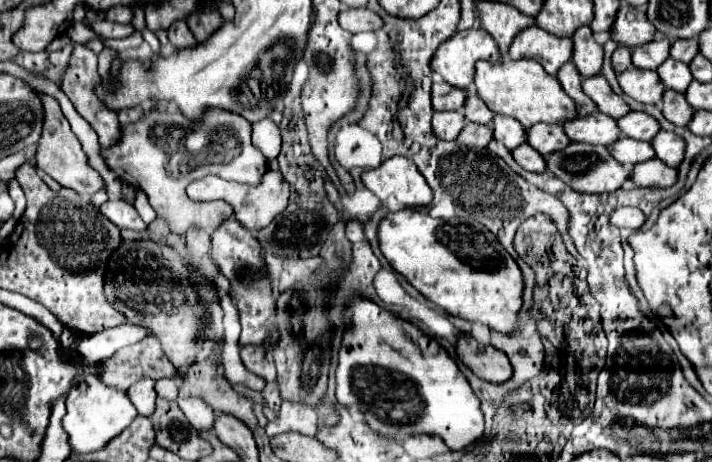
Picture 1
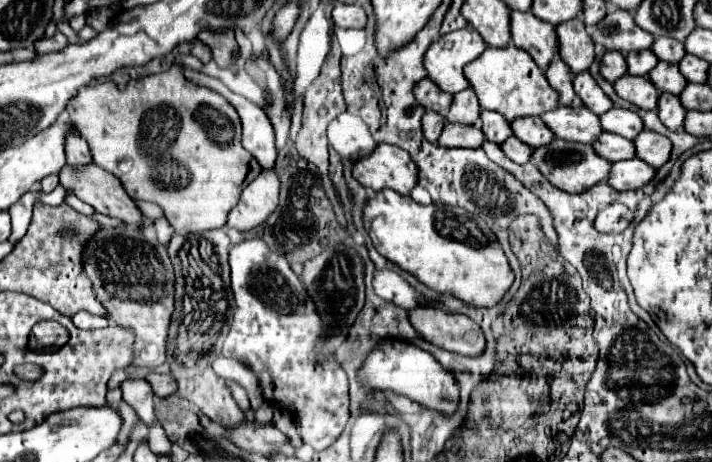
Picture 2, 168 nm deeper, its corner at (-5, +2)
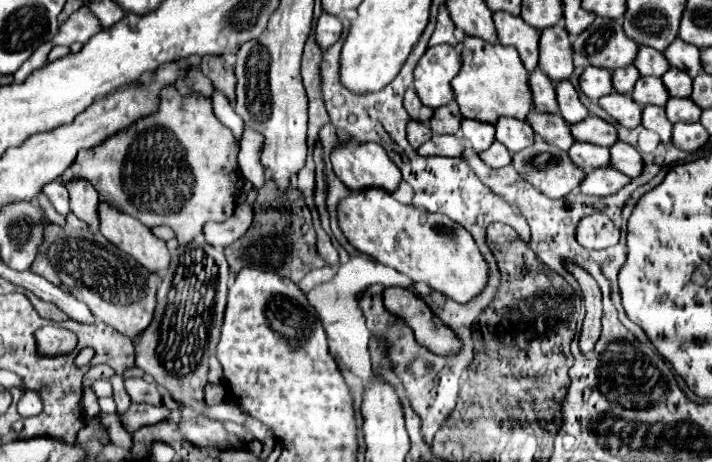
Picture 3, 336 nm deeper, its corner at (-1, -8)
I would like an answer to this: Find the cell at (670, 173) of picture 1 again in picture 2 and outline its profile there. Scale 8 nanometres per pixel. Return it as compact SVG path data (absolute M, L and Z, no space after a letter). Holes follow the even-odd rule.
M628 159L628 161L616 161L612 163L610 175L608 175L608 185L616 191L626 191L626 189L638 189L646 185L654 177L656 169L648 169L644 161L640 159Z

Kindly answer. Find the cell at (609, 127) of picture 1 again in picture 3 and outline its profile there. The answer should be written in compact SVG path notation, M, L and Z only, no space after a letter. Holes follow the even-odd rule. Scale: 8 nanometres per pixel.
M530 113L528 119L530 127L538 137L542 137L546 143L552 143L560 147L562 151L568 151L574 145L570 125L564 123L562 115L552 115L552 113Z

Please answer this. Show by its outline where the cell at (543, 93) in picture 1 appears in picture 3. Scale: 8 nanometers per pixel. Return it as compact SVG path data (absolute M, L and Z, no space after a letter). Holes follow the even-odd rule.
M466 37L462 51L462 69L452 79L452 89L466 119L496 123L500 117L526 119L532 111L532 91L528 87L528 71L520 63L514 47L492 45L478 37Z

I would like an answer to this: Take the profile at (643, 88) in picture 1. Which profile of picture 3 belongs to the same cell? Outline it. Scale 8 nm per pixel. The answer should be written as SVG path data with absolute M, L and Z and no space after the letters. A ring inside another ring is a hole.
M614 91L606 97L602 97L598 103L616 123L620 123L628 129L634 129L640 125L640 111L644 107L640 107L638 103L632 103L630 95L620 95L618 91Z

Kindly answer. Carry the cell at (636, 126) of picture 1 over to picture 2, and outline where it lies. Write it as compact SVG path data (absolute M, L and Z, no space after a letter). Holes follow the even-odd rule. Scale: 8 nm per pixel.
M612 107L604 115L600 115L600 125L602 125L602 131L616 133L624 139L636 137L636 133L640 133L644 127L640 125L640 117L634 111L620 109L620 107Z

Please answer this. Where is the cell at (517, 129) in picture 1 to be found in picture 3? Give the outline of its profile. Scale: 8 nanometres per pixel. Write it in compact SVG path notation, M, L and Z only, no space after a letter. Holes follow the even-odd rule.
M464 119L462 121L462 135L468 141L468 145L480 153L486 151L490 147L490 143L496 141L496 133L494 133L494 125L490 123L476 123L472 119Z

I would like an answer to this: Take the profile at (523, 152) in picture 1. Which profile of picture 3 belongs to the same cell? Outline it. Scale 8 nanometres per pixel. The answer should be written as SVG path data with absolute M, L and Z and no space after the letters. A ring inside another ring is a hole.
M492 143L490 149L486 149L484 153L480 153L482 161L494 169L500 169L500 167L506 167L512 163L512 155L508 153L508 149L502 145L502 143Z

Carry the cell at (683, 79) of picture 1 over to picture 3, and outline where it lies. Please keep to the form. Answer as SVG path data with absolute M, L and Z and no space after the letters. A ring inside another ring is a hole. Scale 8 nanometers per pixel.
M640 77L634 85L632 99L638 101L640 105L660 105L660 107L664 107L664 103L670 99L670 95L664 91L664 83L660 83L660 79Z

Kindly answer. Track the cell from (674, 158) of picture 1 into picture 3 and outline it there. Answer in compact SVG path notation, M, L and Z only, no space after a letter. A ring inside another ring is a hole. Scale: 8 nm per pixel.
M618 141L616 145L612 145L610 155L612 155L612 165L620 173L624 173L628 177L642 175L644 163L642 163L642 157L640 157L640 153L638 153L638 149L634 145L628 145L624 141Z

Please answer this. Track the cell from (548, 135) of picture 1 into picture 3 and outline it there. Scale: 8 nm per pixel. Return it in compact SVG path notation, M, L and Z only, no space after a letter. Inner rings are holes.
M500 117L496 123L496 139L506 145L510 153L522 151L524 147L534 143L534 131L526 121L518 121L512 117Z

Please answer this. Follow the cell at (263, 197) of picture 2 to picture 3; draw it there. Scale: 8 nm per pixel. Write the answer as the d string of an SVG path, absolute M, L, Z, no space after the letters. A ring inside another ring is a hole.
M250 187L246 191L244 203L240 203L234 211L234 215L222 223L206 223L204 225L204 237L214 247L228 247L234 241L238 241L252 225L254 221L254 203L258 197L258 189Z

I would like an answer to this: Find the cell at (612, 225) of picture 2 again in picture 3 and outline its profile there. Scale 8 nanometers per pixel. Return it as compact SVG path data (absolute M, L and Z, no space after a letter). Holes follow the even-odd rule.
M592 213L578 223L576 239L586 249L606 249L618 243L620 229L604 213Z

